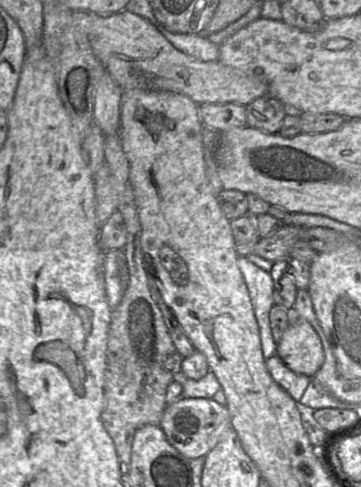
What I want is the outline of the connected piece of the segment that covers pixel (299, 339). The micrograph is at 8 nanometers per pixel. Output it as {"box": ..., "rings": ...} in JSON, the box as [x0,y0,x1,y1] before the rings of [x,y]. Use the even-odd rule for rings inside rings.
{"box":[276,311,325,377],"rings":[[[291,311],[291,322],[276,344],[276,355],[294,372],[313,377],[323,365],[325,354],[321,339],[313,326],[304,318],[294,316]]]}

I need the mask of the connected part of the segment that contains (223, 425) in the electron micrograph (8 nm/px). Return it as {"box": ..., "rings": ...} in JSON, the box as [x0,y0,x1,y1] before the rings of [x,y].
{"box":[159,397,231,459],"rings":[[[181,397],[168,404],[163,412],[159,427],[167,441],[184,457],[193,459],[205,457],[231,427],[230,416],[226,406],[211,399]]]}

